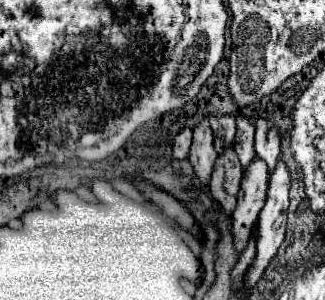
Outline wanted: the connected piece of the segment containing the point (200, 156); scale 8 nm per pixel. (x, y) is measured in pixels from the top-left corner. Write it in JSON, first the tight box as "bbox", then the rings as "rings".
{"bbox":[190,118,218,184],"rings":[[[204,118],[194,128],[194,140],[192,140],[192,148],[190,148],[190,162],[194,166],[194,172],[200,180],[200,184],[206,184],[210,180],[216,156],[218,156],[218,152],[214,148],[214,134],[212,134],[208,118]]]}

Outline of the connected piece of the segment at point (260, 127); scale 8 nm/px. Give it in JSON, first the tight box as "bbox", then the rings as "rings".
{"bbox":[256,118,280,170],"rings":[[[256,118],[256,154],[266,160],[268,168],[274,170],[280,154],[280,132],[272,120]]]}

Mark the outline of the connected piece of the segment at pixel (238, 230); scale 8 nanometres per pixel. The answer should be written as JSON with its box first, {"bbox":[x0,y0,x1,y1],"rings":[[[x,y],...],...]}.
{"bbox":[232,156,268,252],"rings":[[[254,156],[250,168],[246,168],[242,176],[238,204],[232,212],[232,234],[238,252],[246,246],[250,232],[258,220],[258,214],[266,202],[266,188],[268,188],[266,164],[262,164],[262,160]]]}

